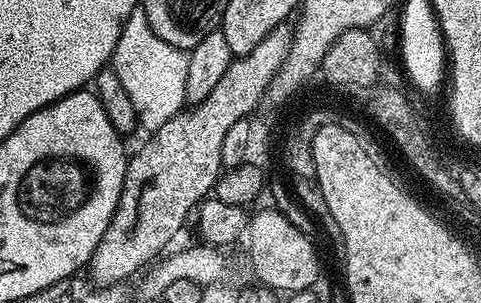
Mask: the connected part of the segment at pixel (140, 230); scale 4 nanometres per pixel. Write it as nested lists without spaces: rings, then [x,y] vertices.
[[[275,27],[269,32],[267,39],[263,39],[250,53],[233,60],[231,67],[223,71],[223,79],[219,79],[219,83],[205,99],[190,104],[171,119],[167,119],[163,127],[152,130],[146,136],[149,138],[138,147],[137,154],[129,157],[129,169],[125,173],[125,183],[117,211],[103,235],[101,246],[93,253],[91,270],[93,269],[94,282],[101,285],[125,283],[121,281],[127,280],[132,273],[139,272],[145,264],[148,266],[154,259],[160,258],[170,248],[168,245],[176,239],[177,232],[185,225],[185,220],[188,217],[190,220],[194,210],[214,192],[217,178],[223,172],[223,139],[227,136],[227,131],[235,127],[235,123],[246,120],[250,116],[248,113],[253,113],[257,109],[255,103],[260,99],[270,73],[273,73],[278,62],[281,62],[288,40],[289,34],[286,29]]]

